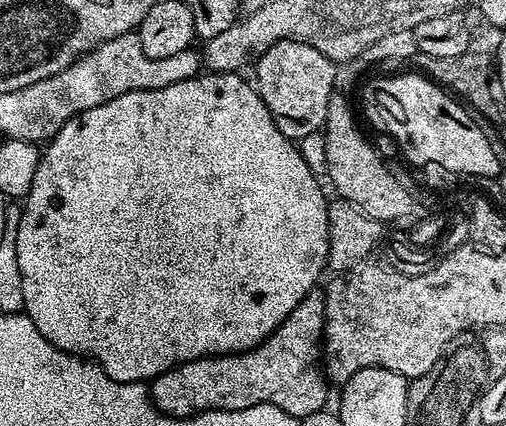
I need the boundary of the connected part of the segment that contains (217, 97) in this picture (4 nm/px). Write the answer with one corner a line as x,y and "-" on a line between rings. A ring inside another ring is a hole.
211,71
211,72
209,72
209,73
199,73
199,74
197,74
197,75
195,75
195,76
194,76
194,78
193,78
193,79
185,79
185,80
184,80
184,81
180,81
180,82
179,82
179,83
177,83
177,84
176,84
176,85
168,85
168,86
167,86
167,87
165,87
165,88
164,88
164,89
148,89
148,90
147,90
147,91
129,91
129,92
128,92
128,93
124,93
124,94
123,94
123,95
121,95
121,96
120,96
120,97
112,97
112,101
104,101
104,105
96,105
96,109
88,109
88,110
87,110
87,111
85,111
85,112
84,112
84,113
80,113
80,114
79,114
79,115
77,115
77,116
76,116
76,117
72,117
72,118
71,118
71,119
69,119
69,121
67,121
67,123
65,123
65,125
63,125
63,127
61,127
61,129
60,129
60,130
59,130
59,131
57,131
57,133
55,133
55,134
54,134
54,137
53,137
53,139
51,139
51,140
49,140
49,142
47,142
47,143
46,143
46,144
45,144
45,147
44,147
44,150
43,150
43,151
42,151
42,152
41,152
41,154
39,154
39,157
38,157
38,164
37,164
37,165
36,165
36,177
32,177
32,189
31,189
31,190
30,190
30,191
29,191
29,192
28,192
28,193
27,193
27,194
26,194
26,197
25,197
25,200
24,200
24,202
23,202
23,203
22,203
22,204
21,204
21,206
22,206
22,216
21,216
21,217
20,217
20,223
19,223
19,228
18,228
18,230
17,230
17,232
16,232
16,260
17,260
17,264
18,264
18,265
19,265
19,269
20,269
20,283
21,283
21,284
22,284
22,285
23,285
23,305
24,305
24,313
25,313
25,314
26,314
26,315
27,315
27,317
28,317
28,318
30,318
30,320
31,320
31,321
32,321
32,325
36,325
36,329
40,329
40,333
41,333
41,334
42,334
42,335
43,335
43,337
44,337
44,338
45,338
45,339
46,339
46,340
48,340
48,341
49,341
49,343
51,343
51,344
52,344
52,345
56,345
56,349
60,349
60,350
61,350
61,351
67,351
67,353
69,353
69,355
81,355
81,356
82,356
82,358
83,358
83,359
89,359
89,360
91,360
91,361
93,361
93,362
95,362
95,363
97,363
97,364
98,364
98,366
99,366
99,367
101,367
101,368
102,368
102,372
103,372
103,373
105,373
105,374
106,374
106,375
107,375
107,376
108,376
108,377
112,377
112,381
120,381
120,382
121,382
121,383
140,383
140,382
143,382
143,381
152,381
152,380
153,380
153,379
154,379
154,378
155,378
155,377
157,377
157,375
162,375
162,374
163,374
163,373
164,373
164,372
165,372
165,371
167,371
167,369
168,369
168,368
170,368
170,367
174,367
174,366
176,366
176,364
178,364
178,363
187,363
187,362
188,362
188,361
192,361
192,360
193,360
193,359
207,359
207,357
209,357
209,355
235,355
235,354
236,354
236,353
240,353
240,352
241,352
241,351
251,351
251,350
252,350
252,348
253,348
253,347
258,347
258,346
259,346
259,345
260,345
260,344
261,344
261,343
263,343
263,341
265,341
265,340
266,340
266,338
267,338
267,337
269,337
269,335
271,335
271,334
272,334
272,332
273,332
273,331
274,331
274,330
276,330
276,328
278,328
278,327
279,327
279,325
281,325
281,323
283,323
283,322
284,322
284,320
286,320
286,318
287,318
287,317
288,317
288,313
292,313
292,309
296,309
296,305
300,305
300,301
304,301
304,297
305,297
305,296
306,296
306,295
307,295
307,294
308,294
308,293
309,293
309,292
310,292
310,291
312,291
312,290
315,290
315,288
317,288
317,287
318,287
318,286
319,286
319,283
318,283
318,278
320,278
320,277
321,277
321,275
322,275
322,270
323,270
323,271
324,271
324,272
325,272
325,271
326,271
326,270
327,270
327,267
328,267
328,264
327,264
327,262
326,262
326,258
327,258
327,257
328,257
328,195
325,195
325,193
324,193
324,192
322,192
322,187
321,187
321,185
320,185
320,184
318,184
318,179
317,179
317,177
316,177
316,176
314,176
314,171
313,171
313,169
312,169
312,168
310,168
310,163
309,163
309,161
308,161
308,160
306,160
306,159
305,159
305,157
304,157
304,156
302,156
302,155
301,155
301,153
300,153
300,152
298,152
298,147
299,147
299,144
298,144
298,143
297,143
297,142
295,142
295,140
292,140
292,139
289,139
289,138
288,138
288,137
284,137
284,133
280,133
280,129
276,129
276,121
275,121
275,120
274,120
274,118
273,118
273,117
272,117
272,113
268,113
268,105
264,105
264,101
263,101
263,100
262,100
262,98
261,98
261,97
260,97
260,93
259,93
259,92
258,92
258,89
257,89
257,86
255,86
255,84
254,84
254,83
253,83
253,82
251,82
251,80
250,80
250,79
249,79
249,78
247,78
247,79
248,79
248,80
246,80
246,79
241,79
241,78
242,78
242,77
243,77
243,76
242,76
242,75
241,75
241,74
239,74
239,72
237,72
237,71

